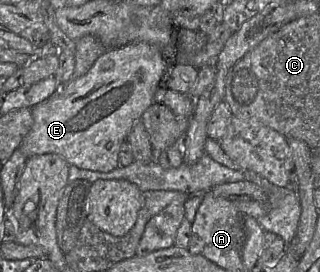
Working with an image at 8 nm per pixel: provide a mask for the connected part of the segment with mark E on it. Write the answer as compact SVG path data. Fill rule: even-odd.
M147 42L107 49L84 75L31 107L33 124L18 148L27 158L58 154L81 169L109 172L117 168L120 147L134 123L155 103L155 91L169 64L168 56Z

